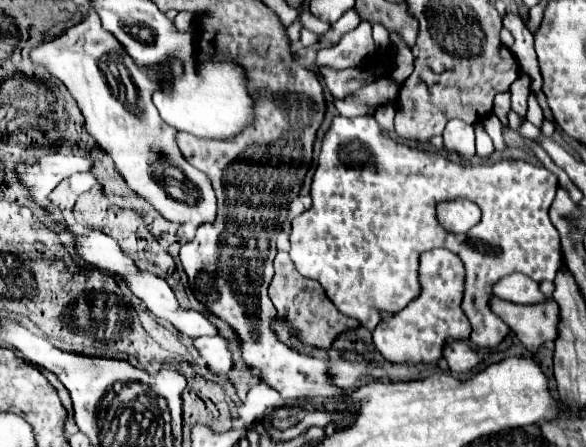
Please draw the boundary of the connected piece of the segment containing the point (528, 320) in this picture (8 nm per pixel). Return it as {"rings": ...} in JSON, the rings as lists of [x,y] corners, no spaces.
{"rings":[[[493,297],[491,307],[515,331],[529,353],[537,353],[539,347],[559,337],[559,307],[555,301],[519,305]]]}

